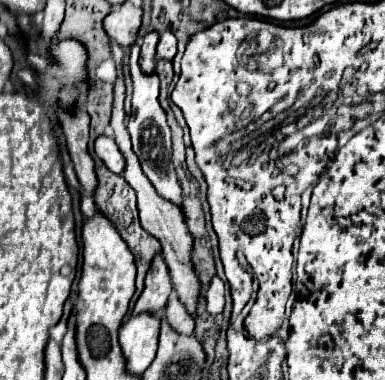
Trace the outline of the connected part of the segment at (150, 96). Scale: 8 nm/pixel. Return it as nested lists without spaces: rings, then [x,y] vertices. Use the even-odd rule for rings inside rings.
[[[133,46],[131,52],[131,78],[133,78],[133,110],[131,110],[131,118],[127,122],[127,130],[131,134],[131,144],[133,144],[133,152],[139,158],[139,164],[143,168],[143,174],[151,180],[155,192],[159,192],[159,196],[163,196],[167,202],[175,204],[175,206],[183,206],[183,190],[179,188],[179,180],[177,180],[177,172],[171,160],[171,128],[167,126],[165,120],[165,110],[161,108],[157,96],[159,96],[159,78],[157,74],[153,76],[145,76],[137,64],[139,58],[139,46]]]

